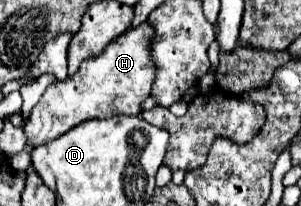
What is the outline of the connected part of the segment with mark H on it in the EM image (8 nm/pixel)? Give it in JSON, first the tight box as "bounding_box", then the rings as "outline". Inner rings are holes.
{"bounding_box":[24,22,156,148],"outline":[[[142,22],[138,28],[130,28],[118,38],[114,38],[104,52],[84,60],[74,76],[66,80],[52,82],[42,94],[40,102],[30,114],[24,126],[28,144],[32,148],[58,138],[80,122],[92,118],[110,118],[115,115],[138,116],[142,112],[142,102],[150,96],[156,66],[150,58],[150,46],[154,38],[154,28],[150,22]],[[64,114],[64,116],[58,116]]]}

